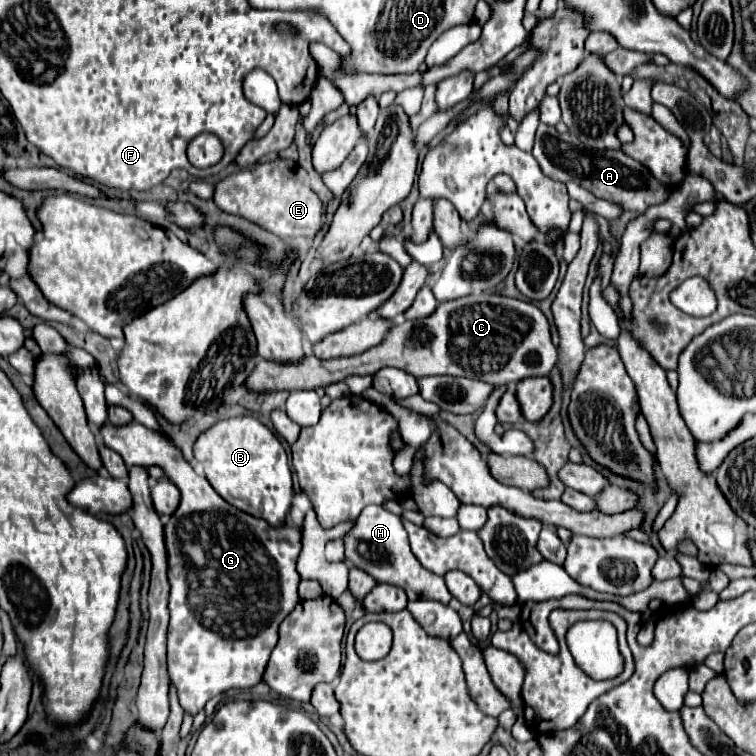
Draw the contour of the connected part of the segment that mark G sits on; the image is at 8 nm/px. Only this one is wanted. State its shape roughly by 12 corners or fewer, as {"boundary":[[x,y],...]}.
{"boundary":[[100,429],[180,489],[168,671],[196,715],[262,681],[302,531],[226,503],[170,437]]}

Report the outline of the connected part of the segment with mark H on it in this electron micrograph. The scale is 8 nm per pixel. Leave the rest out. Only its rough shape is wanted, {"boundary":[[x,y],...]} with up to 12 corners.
{"boundary":[[368,505],[342,541],[348,563],[410,601],[452,599],[420,567],[398,515]]}

